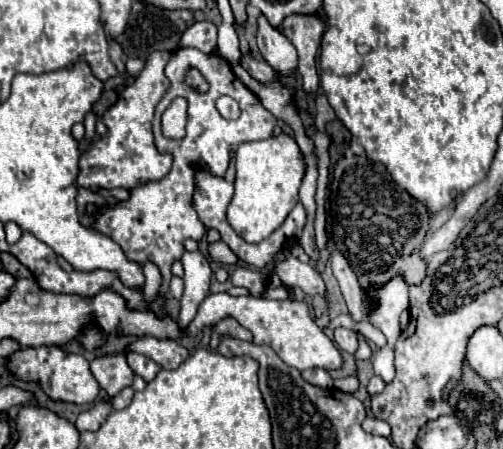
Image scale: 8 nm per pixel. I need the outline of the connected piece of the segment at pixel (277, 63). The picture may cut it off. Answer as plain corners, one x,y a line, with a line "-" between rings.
258,16
258,48
260,54
264,56
264,60
284,72
284,74
292,74
292,70
298,66
298,54
296,48
290,44
290,40
286,40
286,36
282,36
280,28
274,28
266,16

